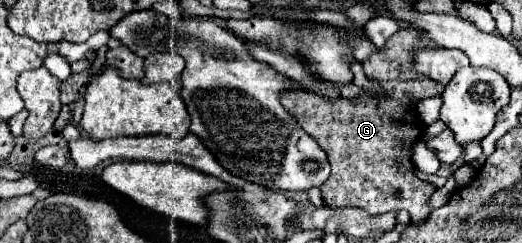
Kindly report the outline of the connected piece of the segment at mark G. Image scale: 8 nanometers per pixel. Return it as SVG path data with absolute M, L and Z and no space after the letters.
M405 25L387 39L383 49L375 49L363 61L369 81L383 89L381 97L369 89L361 89L363 93L355 99L327 99L325 95L303 89L281 93L281 103L289 115L319 141L329 157L331 177L321 187L321 197L327 207L357 207L369 215L405 209L413 223L431 213L427 201L435 187L415 175L411 159L413 145L423 137L423 123L419 123L415 103L441 95L443 85L415 71L415 53L423 49L421 33L423 31L417 25Z

